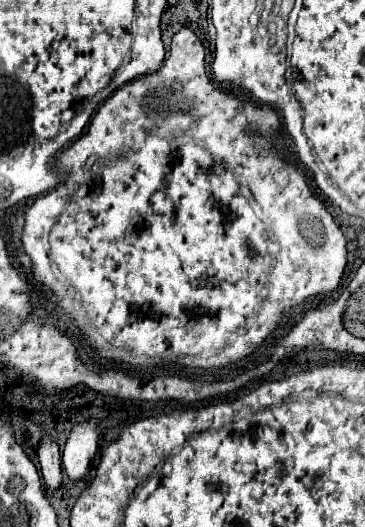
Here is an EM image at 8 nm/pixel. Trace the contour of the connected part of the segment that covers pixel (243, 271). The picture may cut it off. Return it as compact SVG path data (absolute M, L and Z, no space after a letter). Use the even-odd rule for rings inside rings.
M181 28L173 36L171 52L165 58L165 62L161 64L161 68L153 74L139 76L139 78L127 82L125 86L121 86L97 110L90 121L88 132L71 142L69 148L66 146L57 155L55 166L63 168L65 177L52 191L38 196L33 206L25 214L23 246L33 260L35 280L38 284L47 286L46 288L52 293L53 302L61 306L75 320L79 330L87 336L89 344L103 358L111 358L115 362L136 366L155 366L156 362L165 364L173 362L198 368L219 368L231 360L243 358L271 334L275 324L281 322L281 314L289 306L295 306L309 296L317 296L321 292L335 290L343 276L343 268L347 264L345 236L339 230L341 226L334 218L335 212L342 210L335 205L325 205L332 202L315 184L313 172L307 170L298 160L297 165L289 161L288 156L292 153L291 138L284 134L281 120L275 110L259 108L249 102L241 102L239 98L229 96L223 90L219 90L205 70L203 44L189 28ZM279 133L283 137L284 145L276 142ZM95 162L109 162L109 164L105 164L105 168L95 168ZM53 264L57 264L57 268L61 268L61 282L59 282L59 272L51 270L51 268L55 268Z

